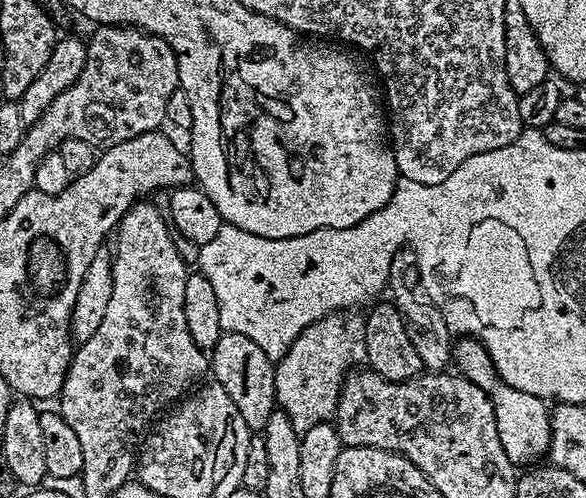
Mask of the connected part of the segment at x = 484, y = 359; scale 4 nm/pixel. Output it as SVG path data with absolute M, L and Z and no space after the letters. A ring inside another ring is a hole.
M464 338L461 342L455 343L454 366L463 377L485 390L488 399L492 401L498 424L498 440L502 440L506 460L510 460L517 468L528 468L539 463L547 455L552 439L552 415L549 403L543 398L506 385L496 372L489 347L485 343L483 346L476 338Z

